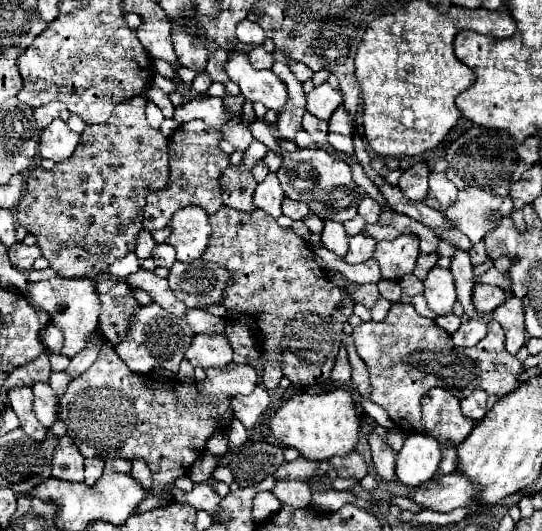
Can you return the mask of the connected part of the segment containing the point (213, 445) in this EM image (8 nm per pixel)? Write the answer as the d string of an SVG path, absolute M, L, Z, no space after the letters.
M214 434L206 444L206 452L212 456L218 456L218 458L228 454L228 436L226 434Z

